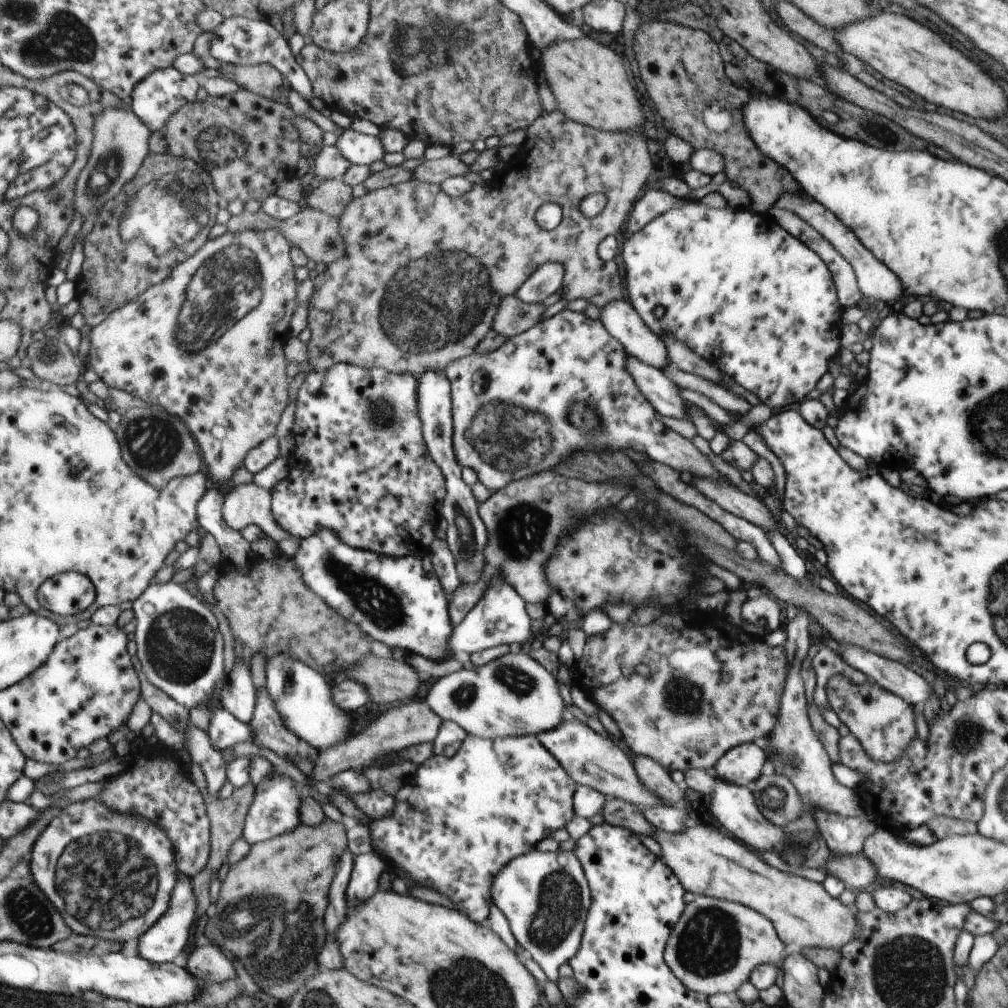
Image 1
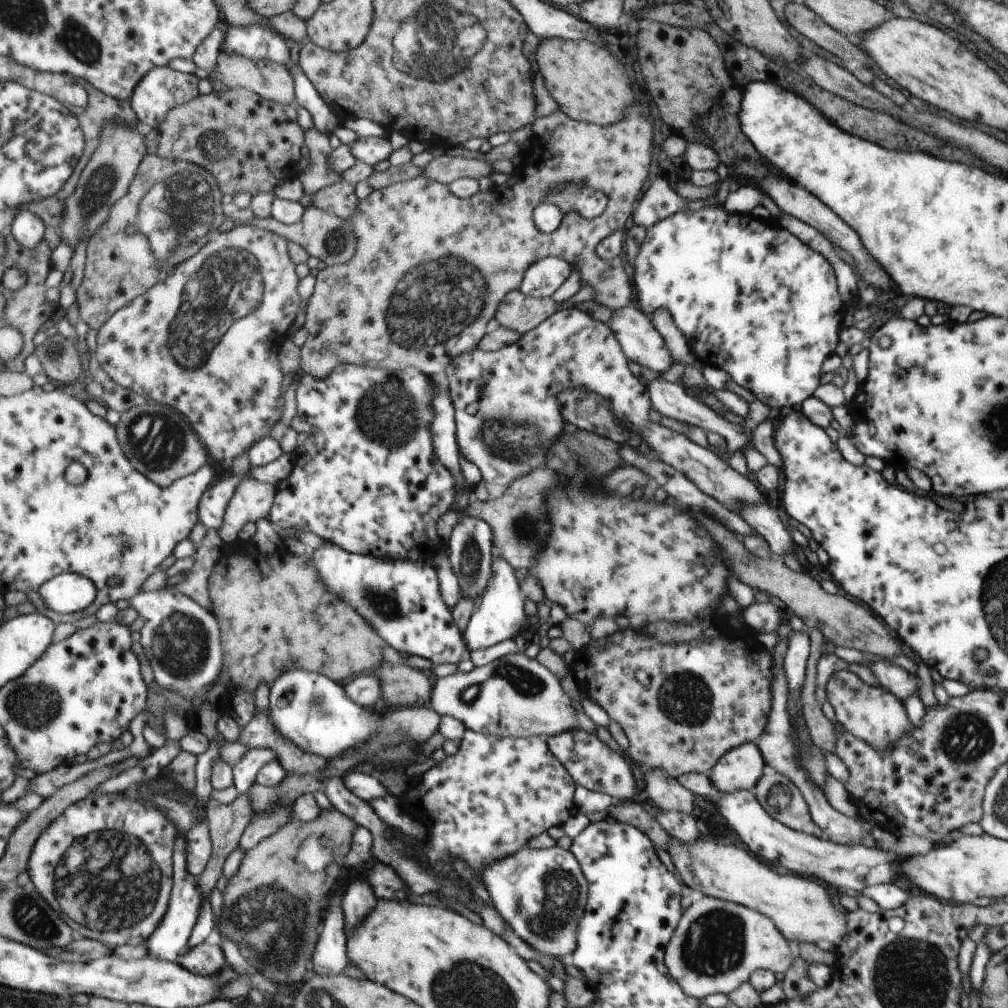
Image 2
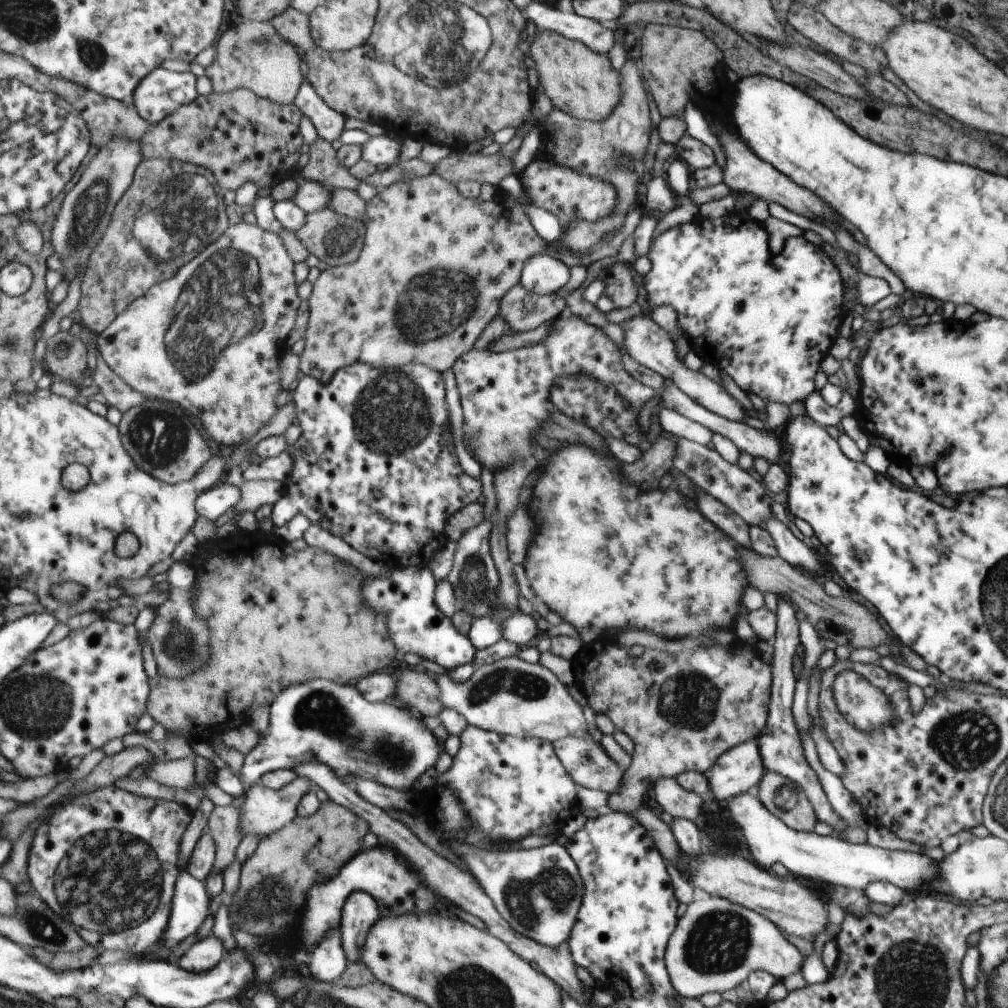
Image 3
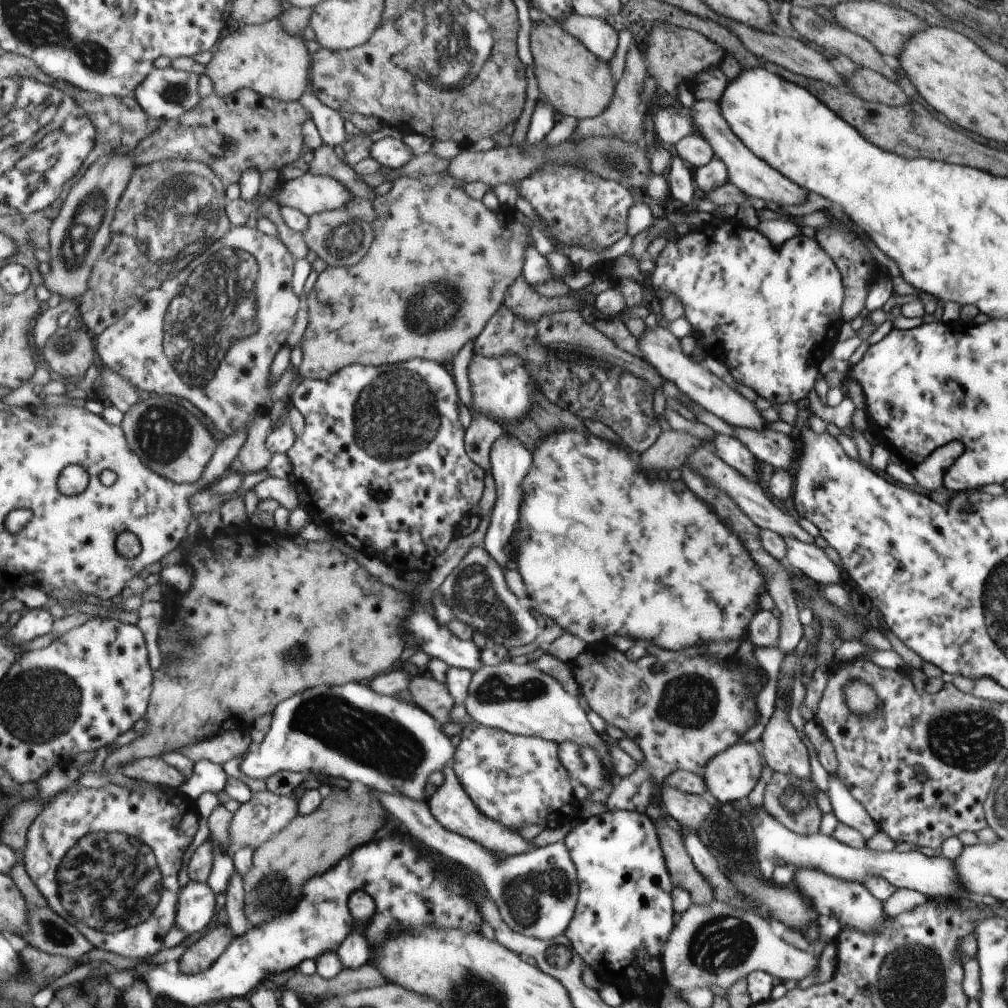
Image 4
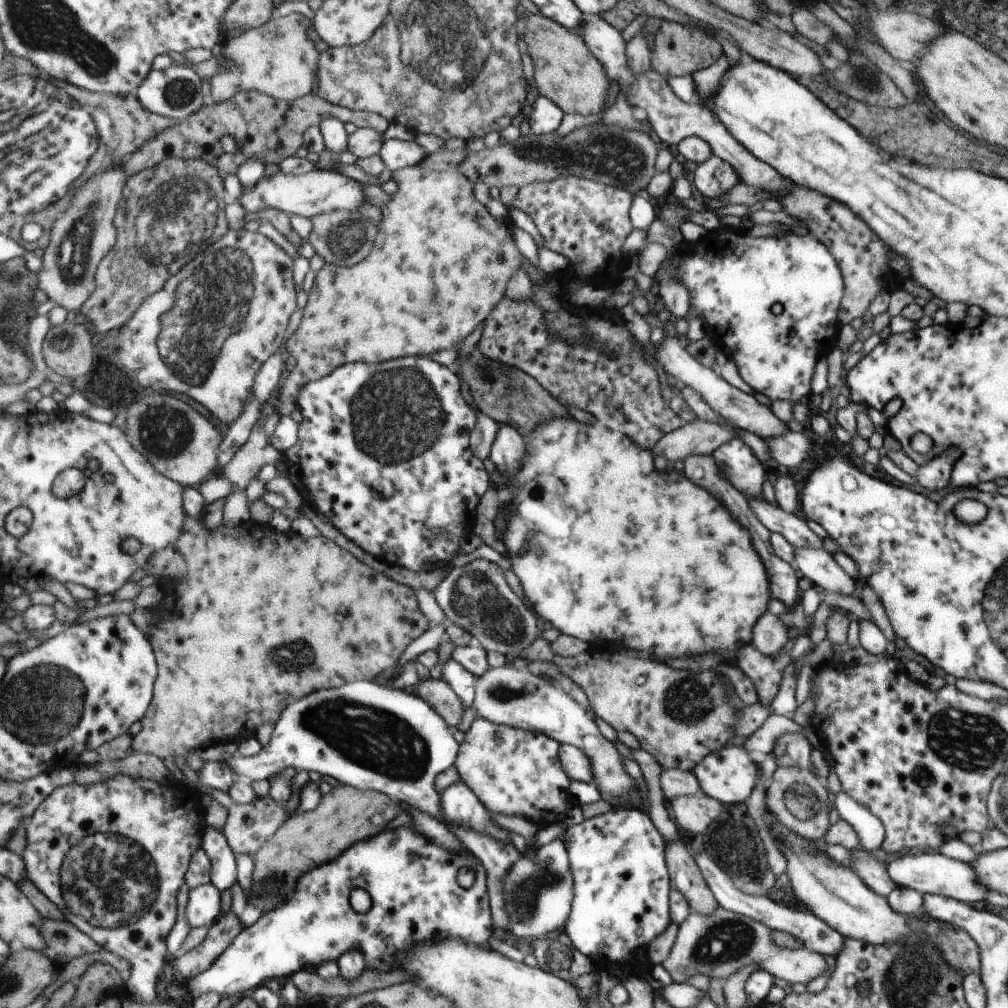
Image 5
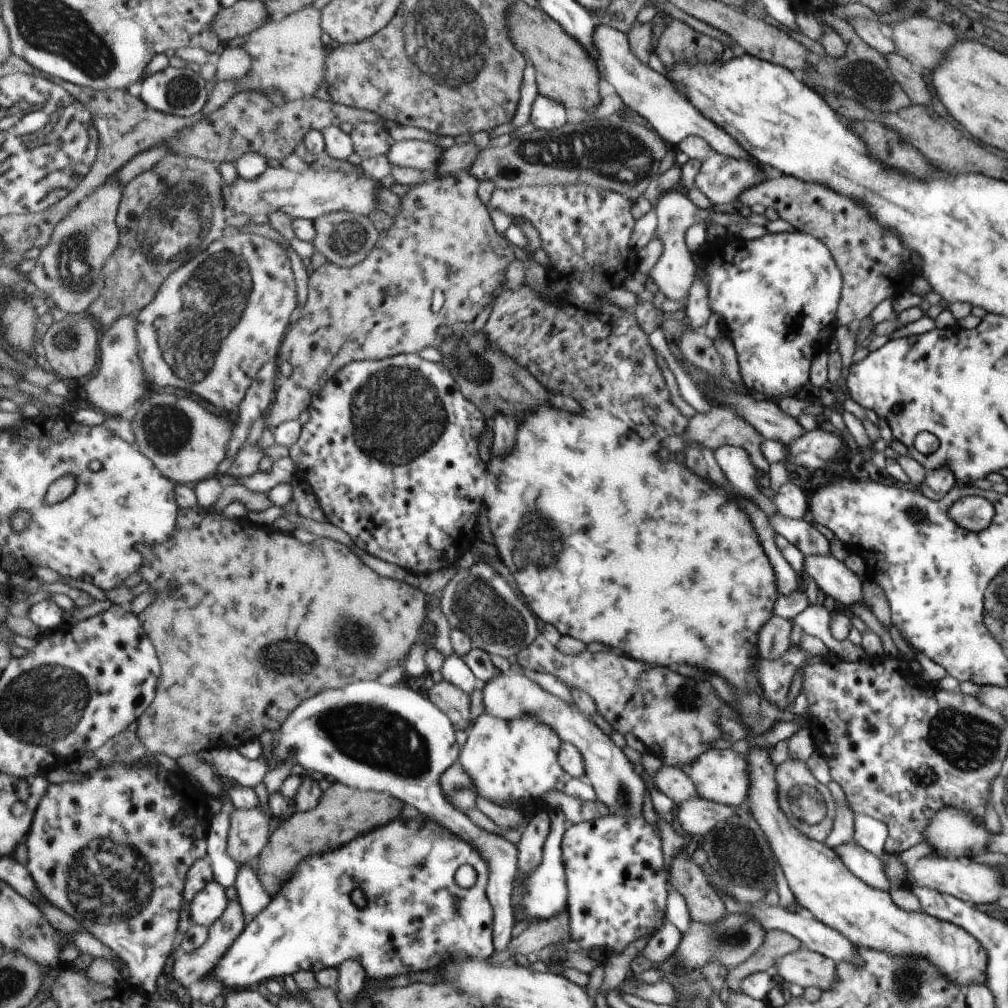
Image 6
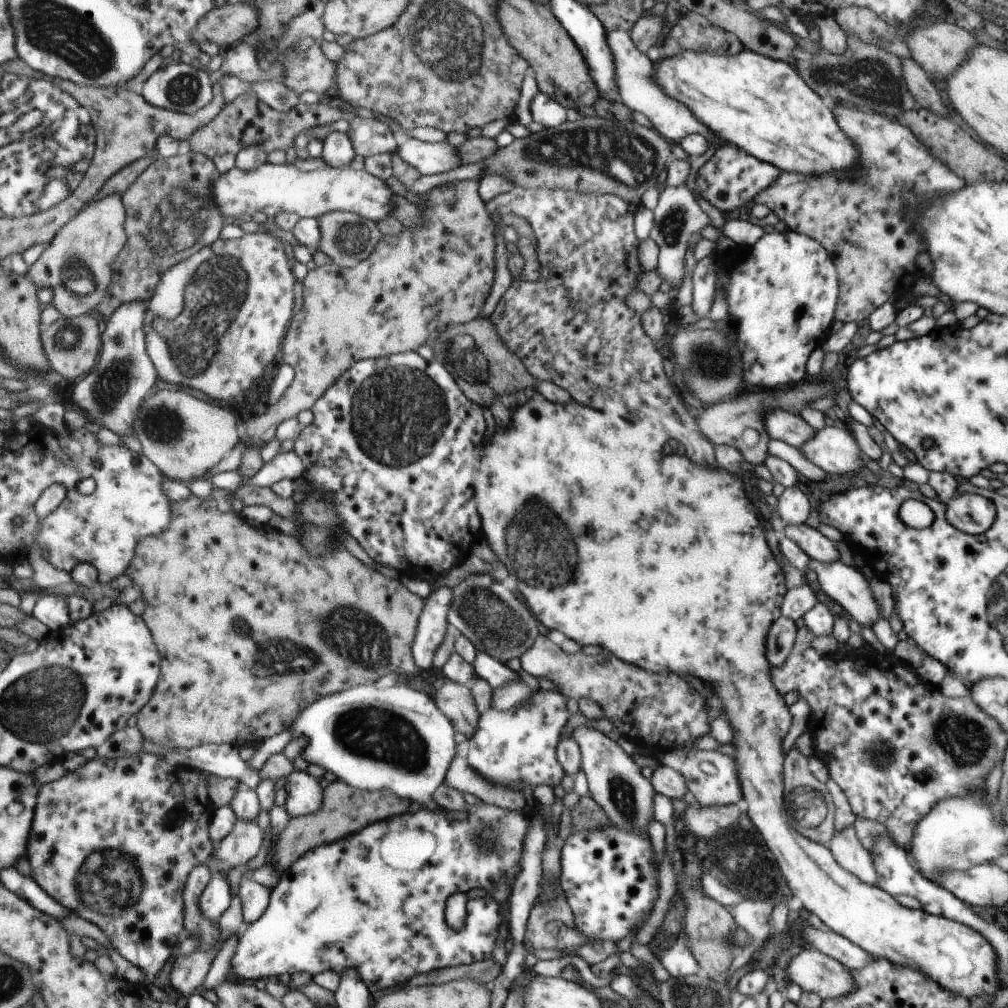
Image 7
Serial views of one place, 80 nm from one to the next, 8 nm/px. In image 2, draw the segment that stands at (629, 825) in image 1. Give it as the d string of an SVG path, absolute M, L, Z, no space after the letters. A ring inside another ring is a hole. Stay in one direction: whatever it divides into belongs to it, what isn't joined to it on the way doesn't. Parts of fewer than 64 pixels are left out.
M639 801L614 802L607 812L617 822L630 824L640 830L657 849L665 851L668 848L671 836L639 805Z

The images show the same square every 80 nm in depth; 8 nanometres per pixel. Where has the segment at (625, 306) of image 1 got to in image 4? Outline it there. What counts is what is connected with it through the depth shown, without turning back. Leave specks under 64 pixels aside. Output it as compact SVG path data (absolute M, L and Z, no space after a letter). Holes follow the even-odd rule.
M658 326L652 330L645 328L643 337L636 340L643 358L658 372L664 381L673 382L681 395L699 403L704 409L707 409L707 412L724 420L727 426L753 429L754 431L767 430L765 428L766 421L761 417L761 413L755 408L755 405L735 389L731 389L723 383L710 371L701 367L690 355L685 355L679 347L679 339L669 329Z

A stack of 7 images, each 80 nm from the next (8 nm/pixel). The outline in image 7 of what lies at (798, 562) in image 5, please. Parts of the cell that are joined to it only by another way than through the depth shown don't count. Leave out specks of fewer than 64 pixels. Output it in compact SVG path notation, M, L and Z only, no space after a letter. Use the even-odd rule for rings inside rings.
M811 559L809 568L817 575L820 589L839 604L861 627L871 629L871 624L880 618L875 597L867 579L857 570L840 560L820 563Z

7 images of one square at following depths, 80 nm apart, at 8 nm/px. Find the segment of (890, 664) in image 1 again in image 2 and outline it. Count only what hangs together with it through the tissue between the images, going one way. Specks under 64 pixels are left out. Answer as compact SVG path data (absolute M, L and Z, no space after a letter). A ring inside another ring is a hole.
M887 660L876 661L868 667L876 676L878 684L884 686L891 693L897 695L902 701L907 696L918 691L918 678L913 674L907 674L905 670L897 665L890 665Z

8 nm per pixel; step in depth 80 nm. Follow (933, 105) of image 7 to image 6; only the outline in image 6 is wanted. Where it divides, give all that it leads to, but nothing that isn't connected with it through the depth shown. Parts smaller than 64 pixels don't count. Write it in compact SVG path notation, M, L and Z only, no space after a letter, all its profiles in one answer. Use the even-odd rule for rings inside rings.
M897 53L886 54L889 70L899 83L903 92L909 97L911 105L922 104L926 109L931 106L931 94L922 74L917 72L911 63Z

